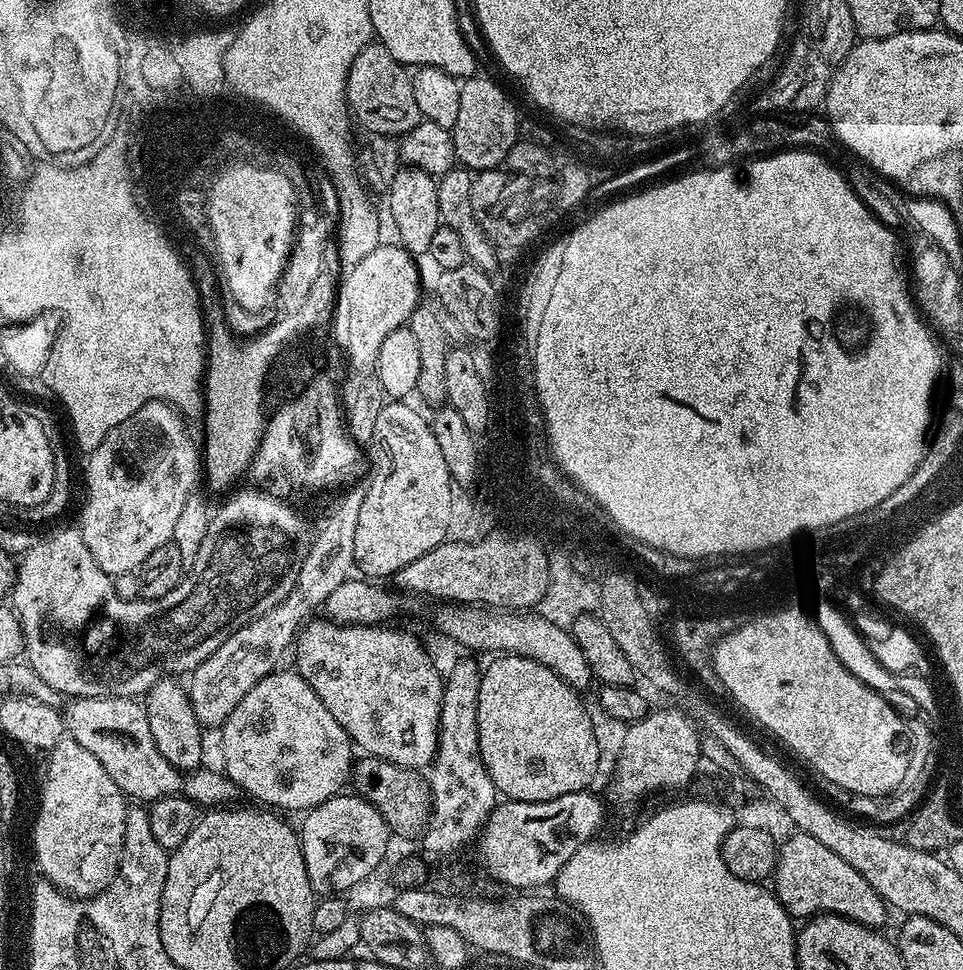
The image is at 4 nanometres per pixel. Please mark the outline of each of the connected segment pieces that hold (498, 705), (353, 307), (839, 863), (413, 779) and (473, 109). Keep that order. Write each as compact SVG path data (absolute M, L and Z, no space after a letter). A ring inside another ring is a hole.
M500 654L480 673L478 686L478 742L497 793L509 800L542 802L562 794L585 791L600 768L600 744L592 720L572 688L554 670L523 656Z
M379 245L374 250L370 250L370 254L362 258L362 262L351 265L347 269L346 275L339 281L335 312L332 313L330 319L332 336L336 339L335 347L339 351L351 354L357 360L375 361L382 341L386 339L386 334L407 325L412 312L421 303L420 272L416 269L415 263L417 264L417 261L412 253L400 245Z
M799 830L791 833L788 841L779 845L776 854L776 870L774 873L774 891L780 900L780 907L787 910L793 918L811 918L821 914L829 916L845 916L865 924L873 930L881 927L880 923L890 913L889 905L884 899L846 862L846 858L838 858L834 850L822 846L818 838L810 838L810 834Z
M364 756L360 759L353 767L355 793L379 810L395 837L416 841L421 839L432 815L432 788L425 773L415 768L395 766L376 757Z
M483 74L467 77L460 85L458 117L450 129L457 161L472 172L501 167L519 139L519 121L515 104L492 79Z

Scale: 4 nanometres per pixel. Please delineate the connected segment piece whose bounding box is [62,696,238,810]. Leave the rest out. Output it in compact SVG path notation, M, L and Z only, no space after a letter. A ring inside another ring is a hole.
M81 696L69 704L72 705L62 712L67 735L76 740L78 746L86 746L86 750L90 750L90 754L102 762L125 797L136 802L151 802L161 800L163 796L183 793L197 806L205 804L203 807L211 810L217 806L231 805L235 801L232 799L238 796L235 782L228 779L223 771L211 772L208 766L204 766L185 775L172 766L155 746L145 705L139 699L126 696Z

